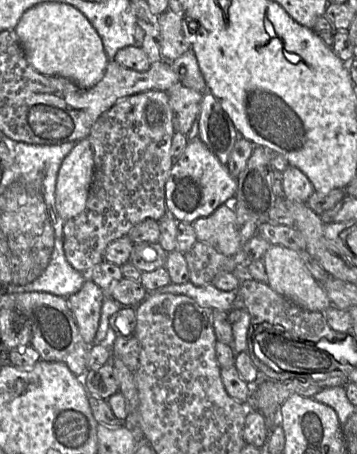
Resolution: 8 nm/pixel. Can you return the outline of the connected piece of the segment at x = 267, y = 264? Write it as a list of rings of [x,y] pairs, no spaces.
[[[270,245],[262,261],[267,283],[275,292],[309,311],[324,312],[332,306],[321,284],[303,263],[300,252]]]

